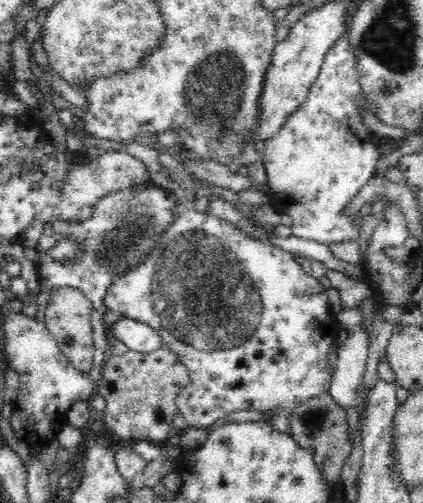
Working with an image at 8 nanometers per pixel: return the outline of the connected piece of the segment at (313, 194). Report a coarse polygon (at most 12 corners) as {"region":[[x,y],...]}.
{"region":[[343,33],[265,142],[267,197],[295,237],[358,241],[343,211],[381,139]]}

